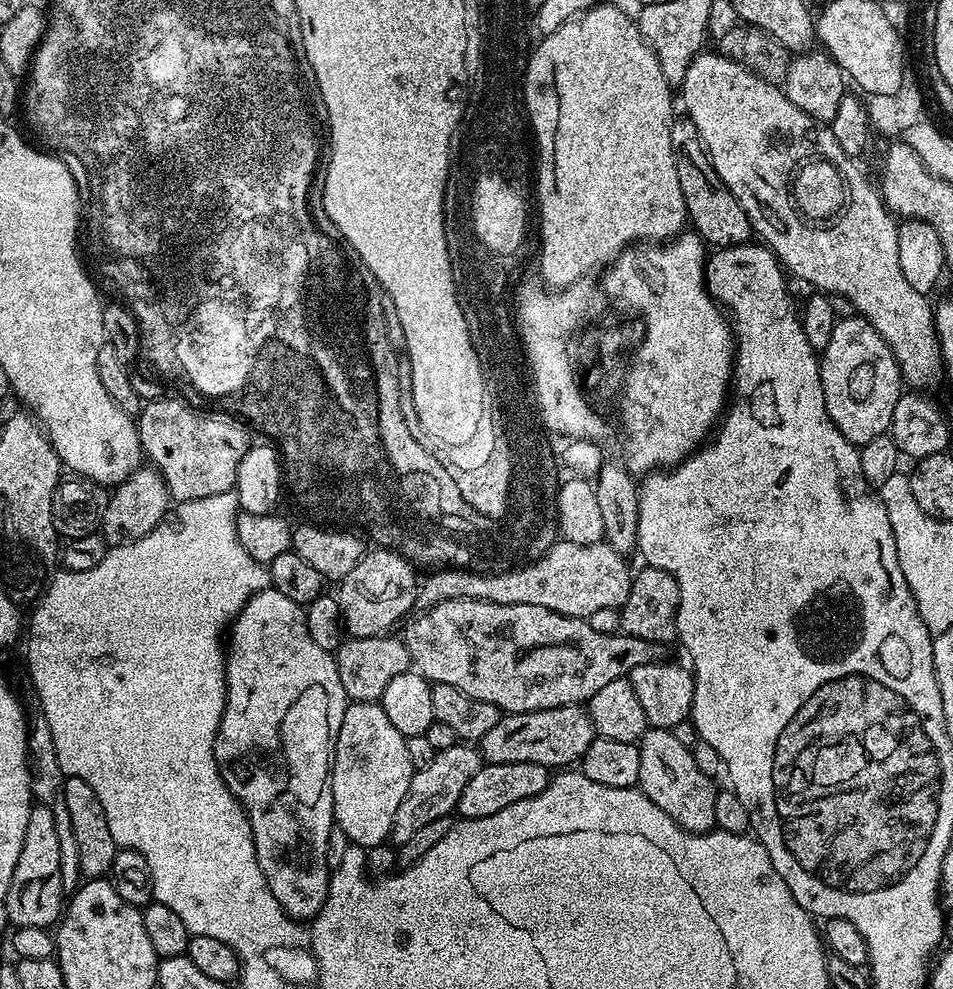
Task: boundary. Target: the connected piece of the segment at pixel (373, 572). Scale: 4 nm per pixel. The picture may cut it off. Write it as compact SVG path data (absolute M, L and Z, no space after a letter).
M377 547L375 550L365 551L364 557L346 574L344 580L339 581L338 599L340 602L340 613L344 616L344 627L349 637L353 636L382 636L385 635L408 611L412 604L418 600L418 579L416 580L417 569L399 552L390 548Z

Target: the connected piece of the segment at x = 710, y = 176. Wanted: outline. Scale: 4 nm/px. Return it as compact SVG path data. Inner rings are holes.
M687 114L681 115L681 120L680 117L673 119L670 142L674 150L674 162L678 166L678 183L682 185L682 198L686 202L688 219L700 239L705 245L717 249L749 243L753 230L752 223L746 218L746 210L742 210L738 198L734 198L722 178L718 178L708 152L700 141L698 126L694 126Z

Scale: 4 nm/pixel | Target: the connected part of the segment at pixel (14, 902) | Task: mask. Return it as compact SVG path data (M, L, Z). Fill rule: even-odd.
M36 804L30 810L30 818L26 822L26 838L22 838L22 854L18 854L18 864L14 866L14 878L10 878L10 890L6 894L8 923L16 928L22 926L48 928L59 921L65 900L54 816L50 814L50 810L46 810L46 806Z

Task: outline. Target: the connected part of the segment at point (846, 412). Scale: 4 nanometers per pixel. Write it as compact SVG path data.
M859 314L837 319L834 334L830 334L830 343L819 362L826 410L842 435L857 446L885 435L891 429L894 406L898 406L902 394L902 377L882 334Z

